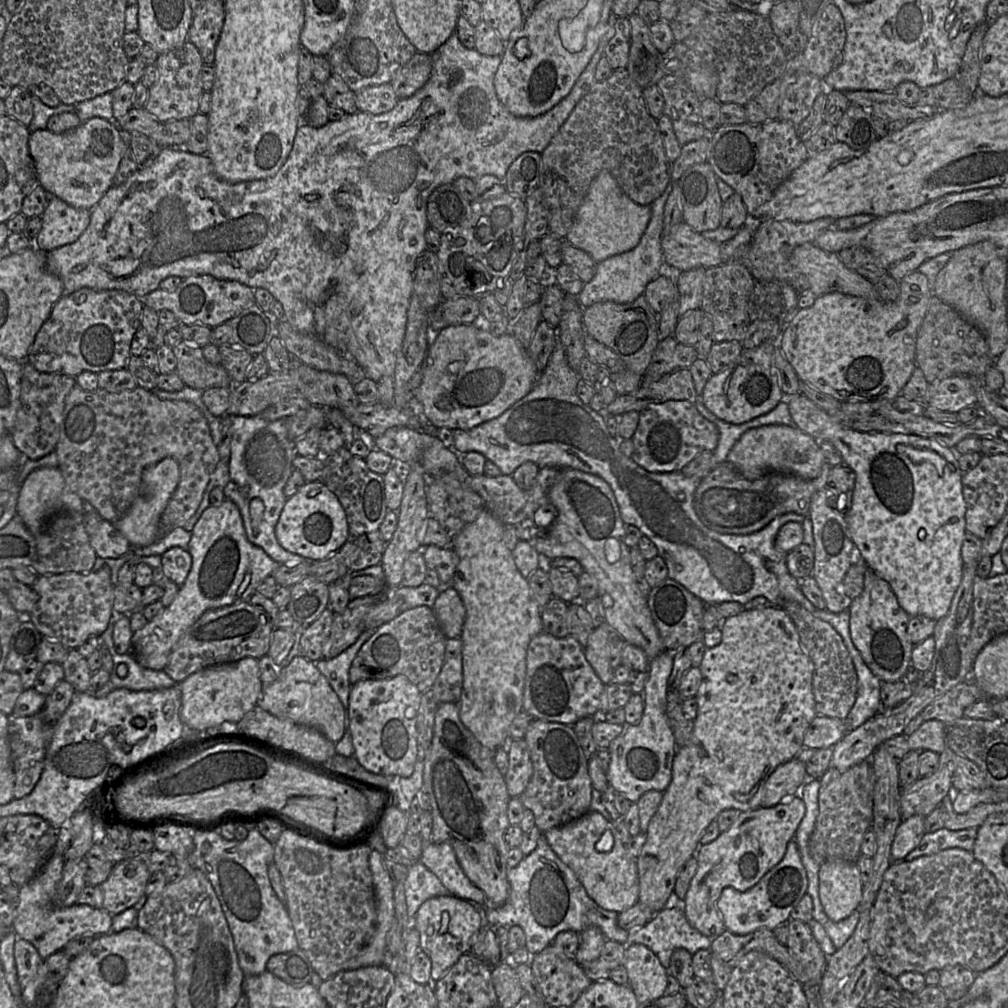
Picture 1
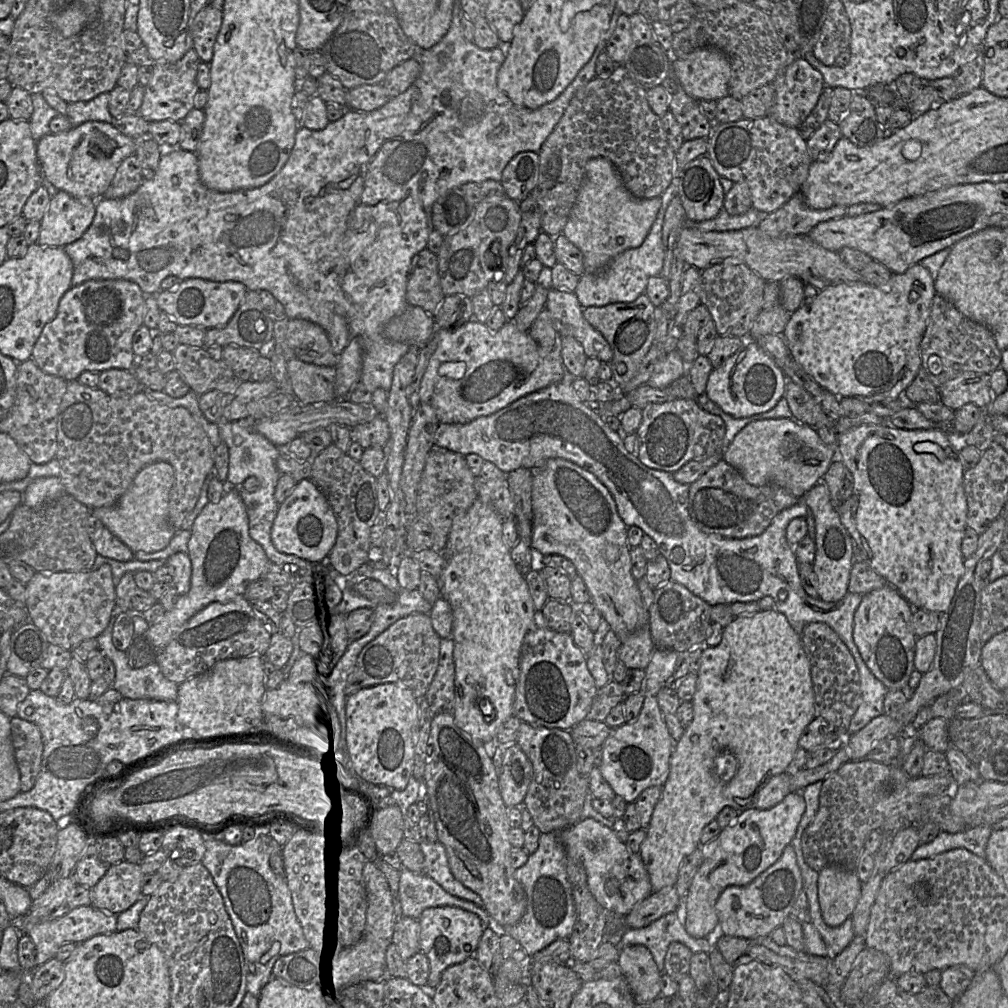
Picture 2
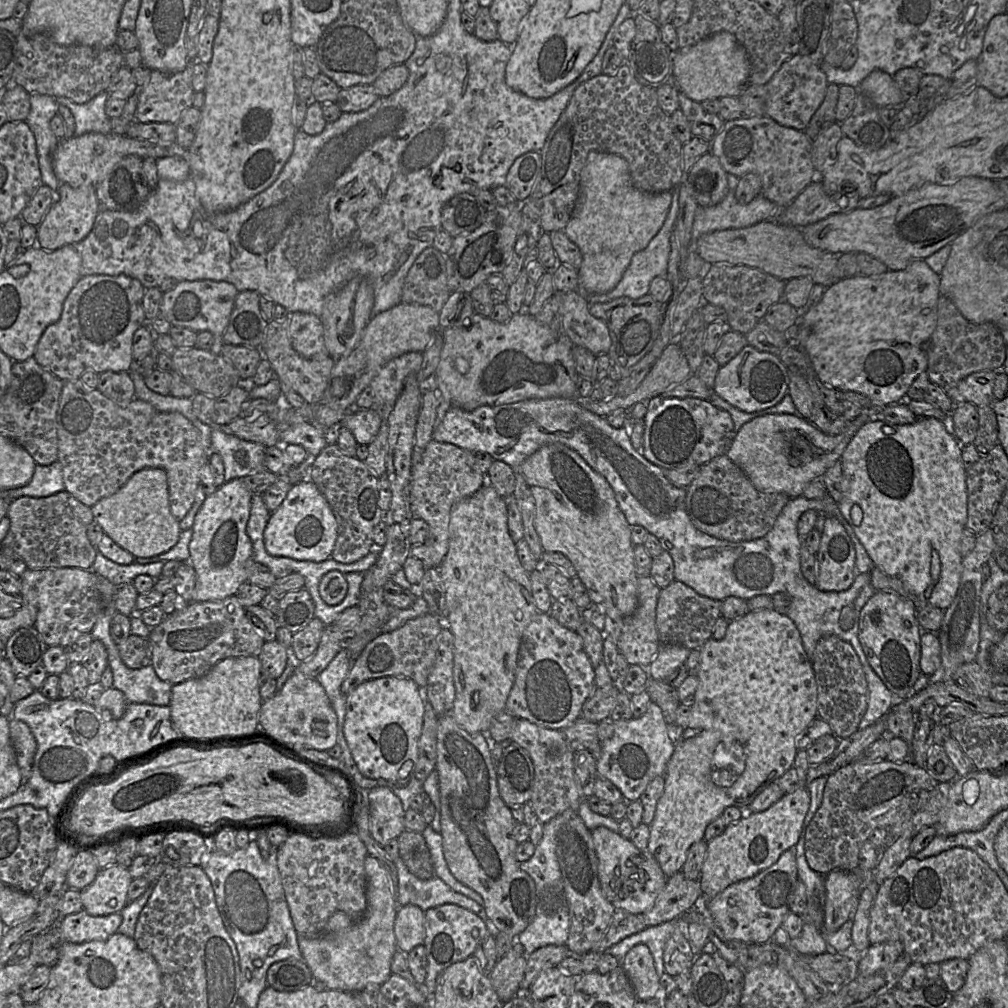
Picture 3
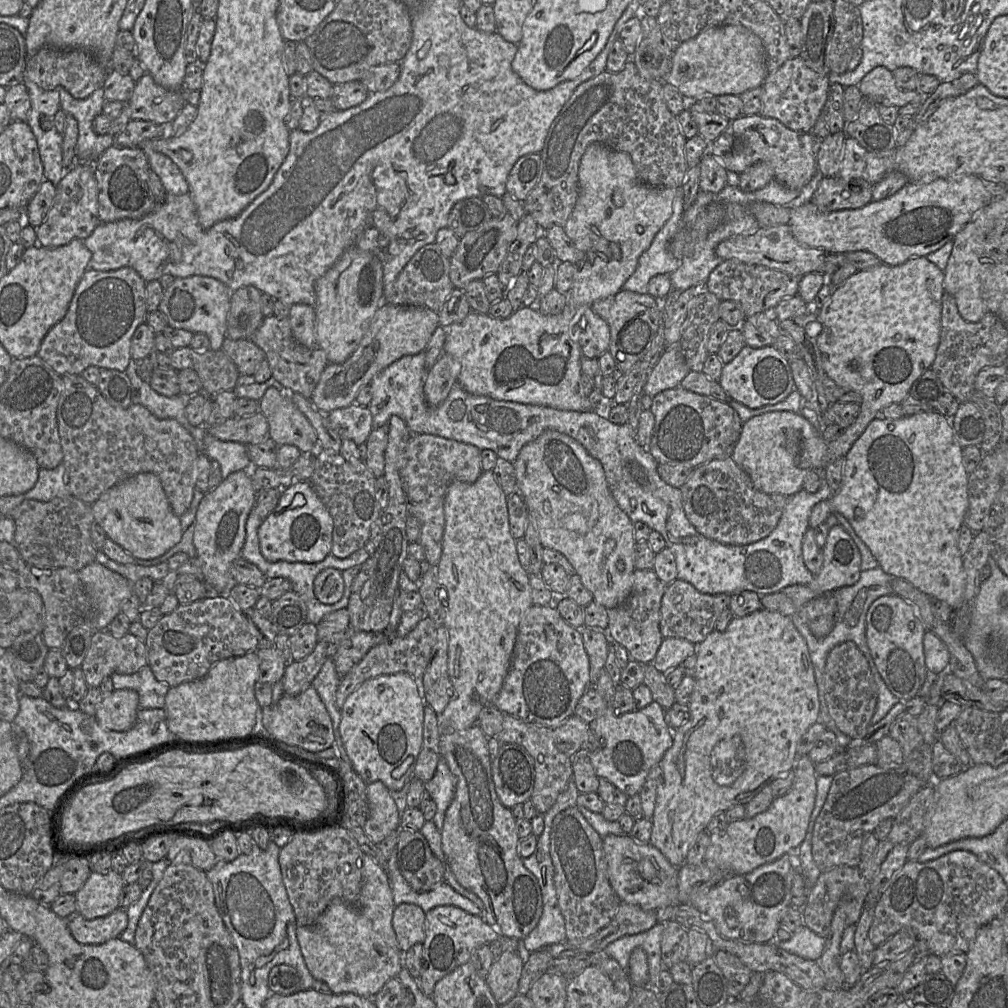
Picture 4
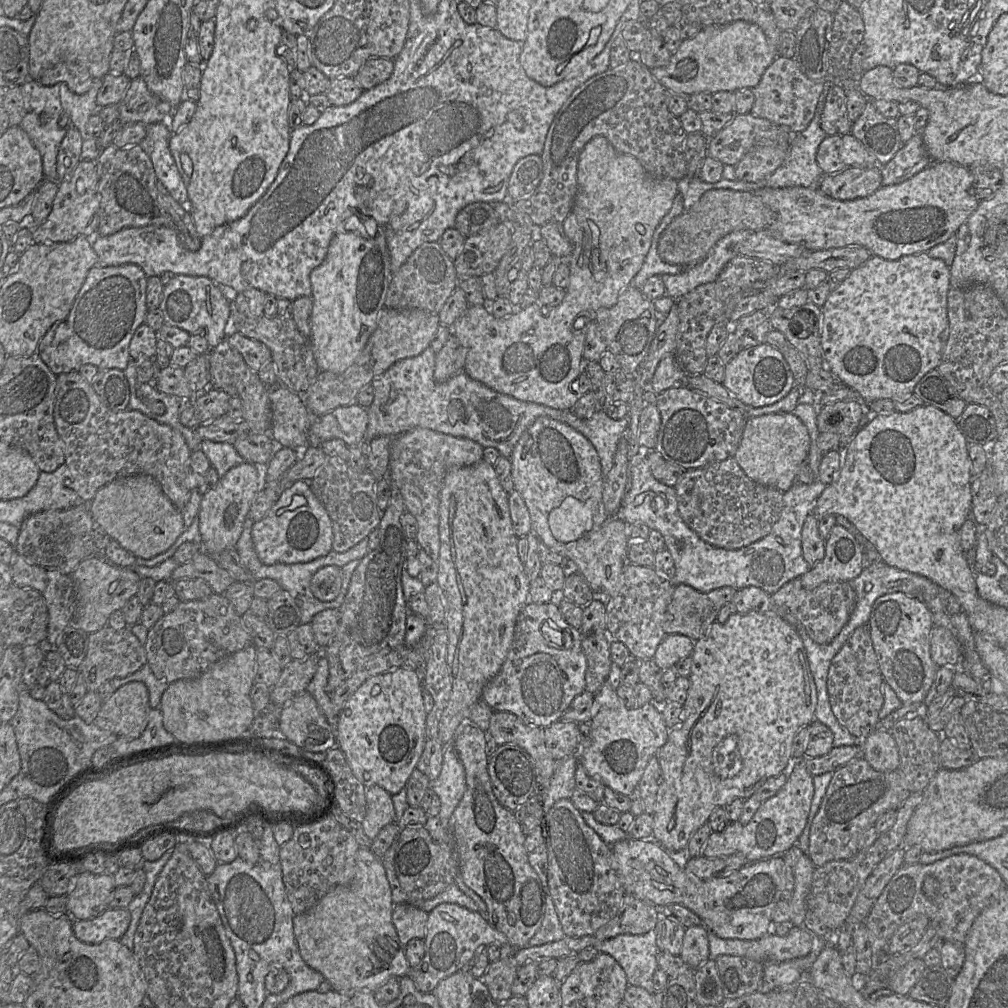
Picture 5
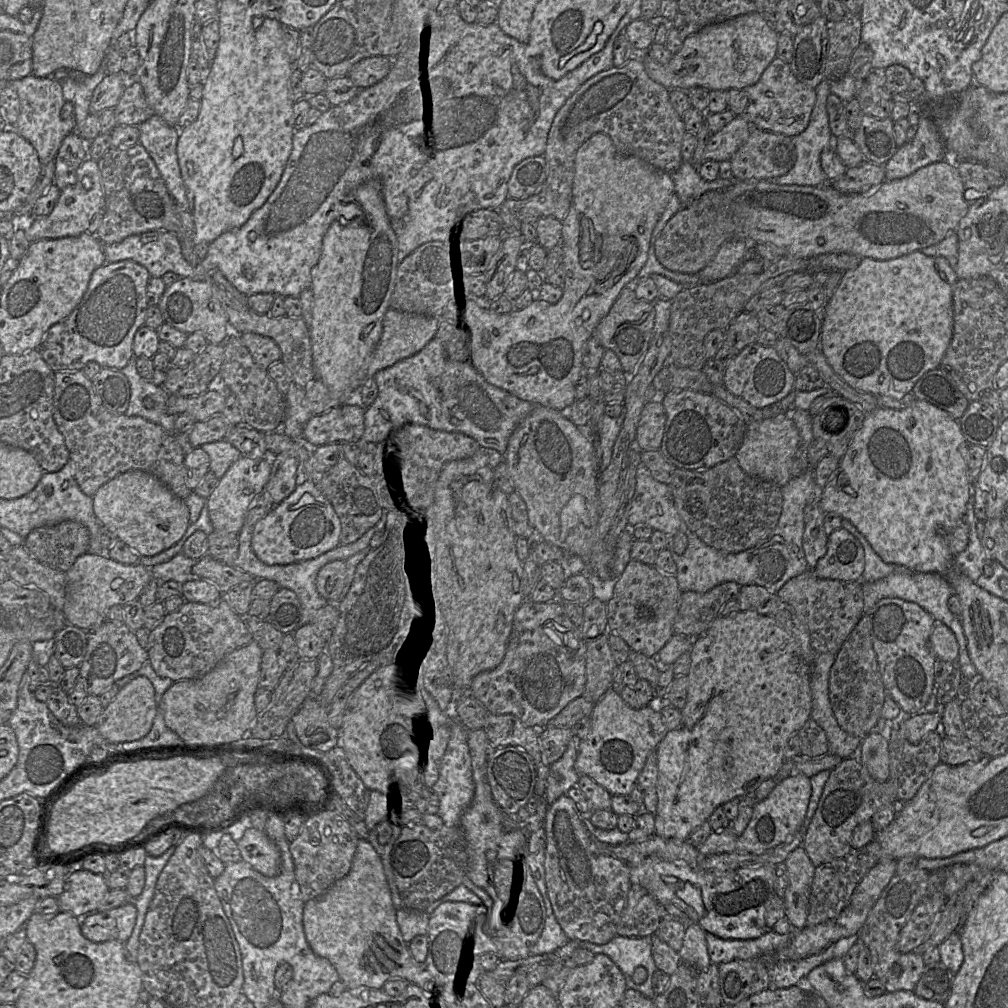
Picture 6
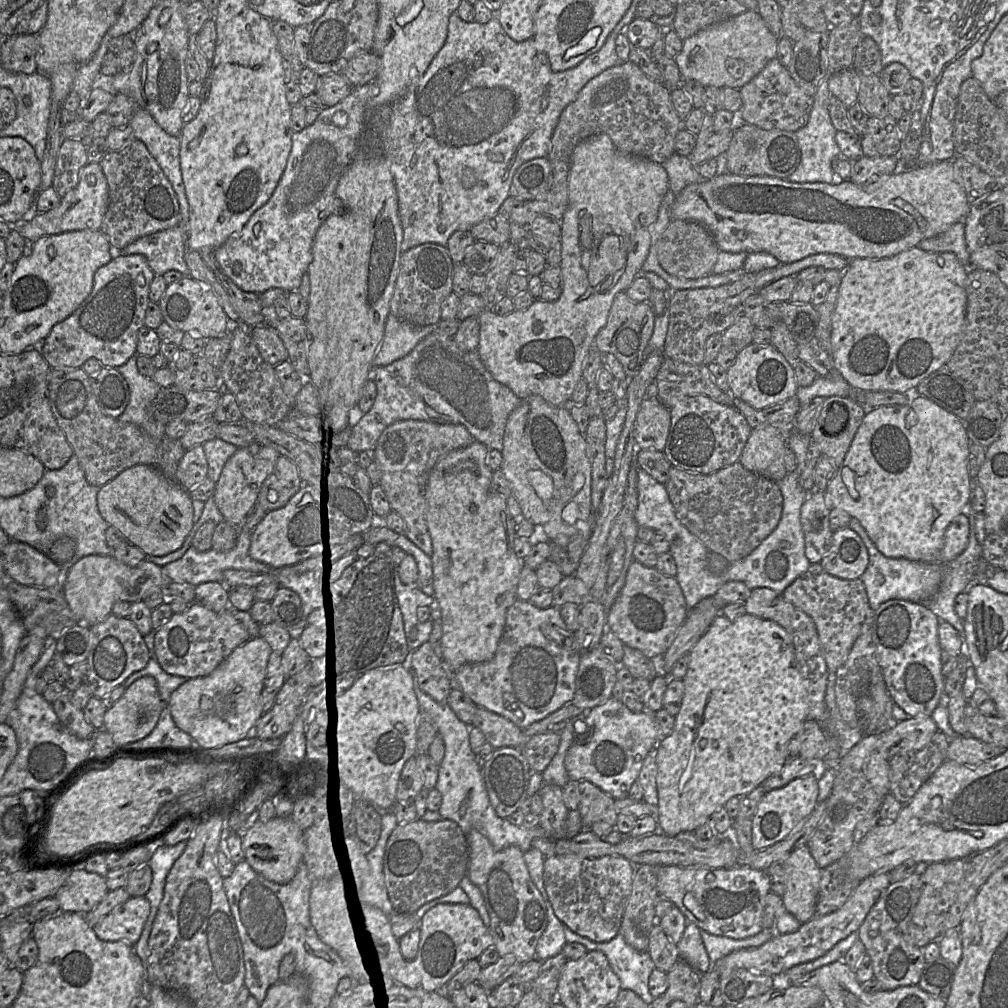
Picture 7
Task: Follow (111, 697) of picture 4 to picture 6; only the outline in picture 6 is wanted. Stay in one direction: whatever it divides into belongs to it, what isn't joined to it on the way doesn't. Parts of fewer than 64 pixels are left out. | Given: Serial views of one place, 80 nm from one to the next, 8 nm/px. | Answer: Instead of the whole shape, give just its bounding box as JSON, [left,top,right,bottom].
[95,676,157,744]

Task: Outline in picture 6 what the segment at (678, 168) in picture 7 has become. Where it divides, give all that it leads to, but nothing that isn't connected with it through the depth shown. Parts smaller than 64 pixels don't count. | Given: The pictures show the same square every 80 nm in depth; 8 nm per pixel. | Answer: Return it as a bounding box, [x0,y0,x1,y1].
[669,161,735,207]

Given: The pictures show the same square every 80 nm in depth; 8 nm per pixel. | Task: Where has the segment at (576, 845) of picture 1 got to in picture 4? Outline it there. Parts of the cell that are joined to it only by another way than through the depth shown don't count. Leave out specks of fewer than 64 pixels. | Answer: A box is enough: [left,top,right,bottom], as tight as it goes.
[602,835,678,910]

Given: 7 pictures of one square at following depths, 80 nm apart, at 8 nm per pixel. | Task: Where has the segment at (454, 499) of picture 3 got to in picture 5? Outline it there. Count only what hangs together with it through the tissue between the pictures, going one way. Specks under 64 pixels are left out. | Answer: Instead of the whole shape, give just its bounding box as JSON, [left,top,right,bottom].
[389,427,483,564]

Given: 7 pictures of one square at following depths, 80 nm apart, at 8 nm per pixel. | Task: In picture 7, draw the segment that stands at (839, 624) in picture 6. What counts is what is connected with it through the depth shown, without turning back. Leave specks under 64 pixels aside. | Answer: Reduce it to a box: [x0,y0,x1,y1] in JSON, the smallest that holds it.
[782,563,874,673]

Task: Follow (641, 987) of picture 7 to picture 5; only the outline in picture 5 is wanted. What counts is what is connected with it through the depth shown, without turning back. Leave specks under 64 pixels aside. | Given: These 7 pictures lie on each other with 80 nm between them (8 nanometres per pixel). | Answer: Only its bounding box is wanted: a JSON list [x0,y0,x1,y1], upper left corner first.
[595,929,659,994]

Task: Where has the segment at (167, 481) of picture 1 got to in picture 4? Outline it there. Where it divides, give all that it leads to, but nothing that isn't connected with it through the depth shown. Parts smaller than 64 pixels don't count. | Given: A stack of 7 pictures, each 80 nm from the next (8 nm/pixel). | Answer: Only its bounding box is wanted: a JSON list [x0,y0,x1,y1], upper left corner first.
[91,473,184,560]

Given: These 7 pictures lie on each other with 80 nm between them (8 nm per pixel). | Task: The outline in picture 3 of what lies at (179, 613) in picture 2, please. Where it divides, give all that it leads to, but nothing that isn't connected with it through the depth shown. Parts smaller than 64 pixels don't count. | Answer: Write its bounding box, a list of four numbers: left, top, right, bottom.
[189,478,253,602]

